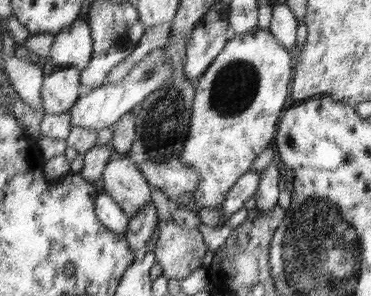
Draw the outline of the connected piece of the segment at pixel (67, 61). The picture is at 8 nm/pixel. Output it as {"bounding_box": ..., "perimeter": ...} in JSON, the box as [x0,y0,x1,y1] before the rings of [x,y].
{"bounding_box":[48,17,93,69],"perimeter":[[[79,17],[58,34],[54,35],[48,63],[55,68],[82,69],[90,63],[93,50],[91,28],[86,17]]]}

